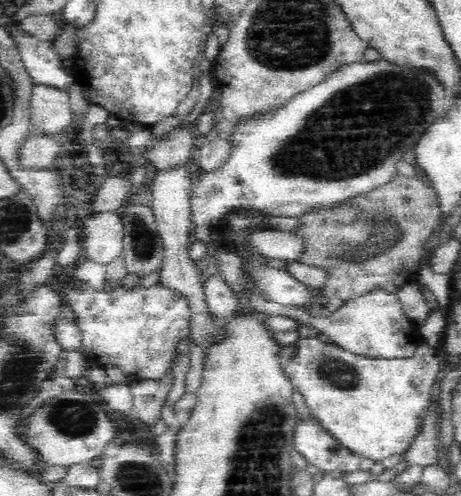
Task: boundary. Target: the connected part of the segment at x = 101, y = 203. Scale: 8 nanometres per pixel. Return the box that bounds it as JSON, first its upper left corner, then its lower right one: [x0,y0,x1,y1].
[88,176,134,212]

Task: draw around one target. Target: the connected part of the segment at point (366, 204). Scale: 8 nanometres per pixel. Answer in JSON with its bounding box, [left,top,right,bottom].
[293,175,442,300]

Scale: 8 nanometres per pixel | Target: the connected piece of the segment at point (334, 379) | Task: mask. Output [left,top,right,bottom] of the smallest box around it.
[281,337,440,464]

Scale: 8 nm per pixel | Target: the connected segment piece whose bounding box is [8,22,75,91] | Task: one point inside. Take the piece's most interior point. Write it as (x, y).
(44, 65)

